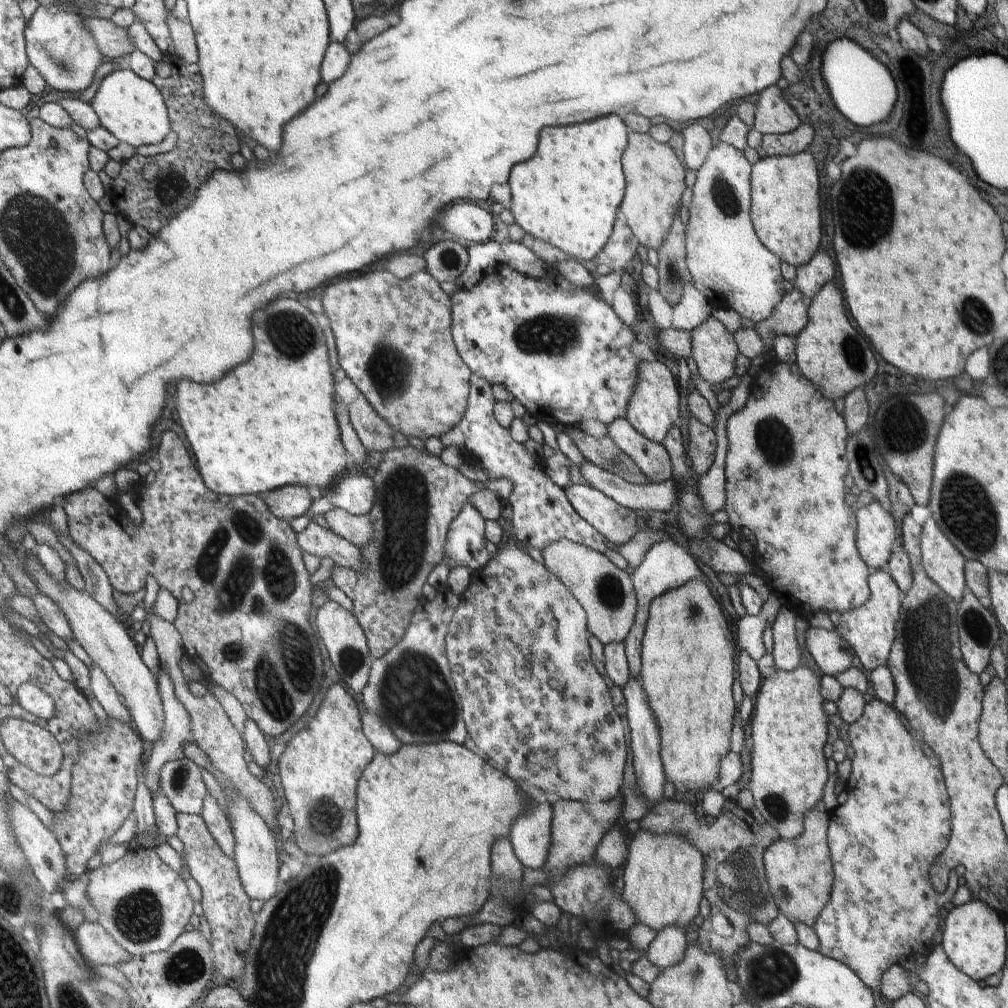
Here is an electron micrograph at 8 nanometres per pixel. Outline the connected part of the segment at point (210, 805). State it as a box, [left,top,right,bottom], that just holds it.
[199,792,235,858]

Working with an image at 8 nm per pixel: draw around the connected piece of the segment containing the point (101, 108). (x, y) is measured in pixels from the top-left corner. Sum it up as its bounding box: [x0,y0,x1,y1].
[89,70,171,148]

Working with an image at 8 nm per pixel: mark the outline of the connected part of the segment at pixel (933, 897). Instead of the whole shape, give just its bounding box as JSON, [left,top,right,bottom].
[813,700,959,990]

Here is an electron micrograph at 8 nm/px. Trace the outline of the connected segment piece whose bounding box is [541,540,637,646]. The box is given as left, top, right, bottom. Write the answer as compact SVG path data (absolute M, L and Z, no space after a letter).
M557 540L547 544L541 550L543 566L569 588L569 592L577 598L581 608L587 614L587 628L589 632L605 646L605 644L621 644L635 620L637 598L633 590L631 576L625 570L615 568L603 554L575 544L571 540Z

